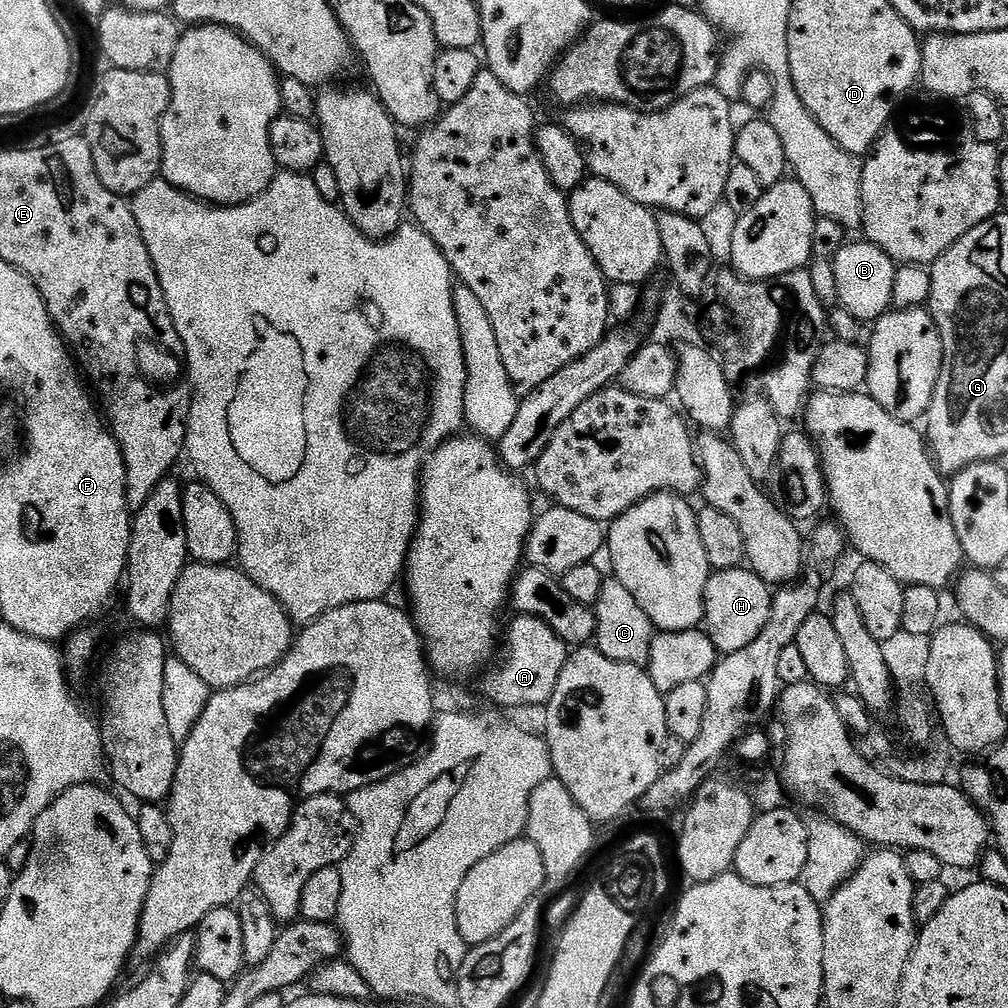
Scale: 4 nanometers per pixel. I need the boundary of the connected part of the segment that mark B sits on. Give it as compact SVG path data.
M867 242L845 243L831 257L831 262L834 266L834 282L838 288L839 307L854 314L856 320L875 322L893 307L892 294L898 265L878 246Z

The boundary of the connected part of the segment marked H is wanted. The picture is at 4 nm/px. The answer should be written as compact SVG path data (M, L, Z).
M747 567L722 568L713 571L706 582L704 595L703 631L707 632L710 642L714 642L717 653L727 654L750 646L762 626L770 619L774 592L769 584Z

